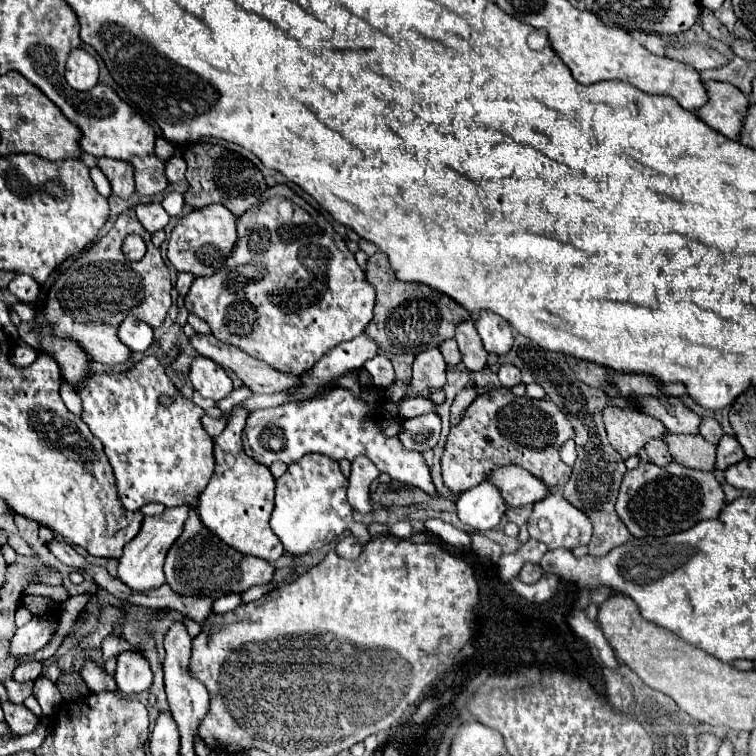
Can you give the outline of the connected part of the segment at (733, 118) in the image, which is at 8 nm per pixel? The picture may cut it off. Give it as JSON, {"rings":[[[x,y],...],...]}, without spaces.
{"rings":[[[707,82],[709,102],[697,110],[699,118],[723,136],[737,140],[743,128],[743,114],[749,110],[749,98],[729,82]]]}

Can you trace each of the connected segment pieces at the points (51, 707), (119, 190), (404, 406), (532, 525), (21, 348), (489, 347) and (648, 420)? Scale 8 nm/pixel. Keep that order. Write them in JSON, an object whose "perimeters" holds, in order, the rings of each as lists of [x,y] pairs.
{"perimeters":[[[[39,676],[39,678],[35,680],[31,694],[33,694],[33,696],[37,698],[37,702],[41,704],[45,716],[51,716],[51,714],[55,712],[57,704],[61,702],[61,694],[59,694],[57,686],[55,686],[47,676]]],[[[99,158],[97,168],[101,168],[101,172],[109,178],[115,196],[125,200],[133,196],[133,188],[135,188],[133,168],[127,162],[113,160],[113,158]]],[[[403,398],[397,404],[397,416],[407,420],[407,418],[415,418],[419,414],[425,414],[429,410],[435,410],[435,406],[427,400],[427,398]]],[[[549,494],[537,502],[527,526],[531,538],[545,542],[549,550],[587,546],[593,528],[589,518],[559,494]]],[[[15,344],[13,346],[13,352],[11,352],[11,362],[13,362],[13,366],[17,366],[17,368],[25,368],[25,366],[29,366],[31,362],[35,362],[35,358],[37,358],[37,352],[29,346],[29,344]]],[[[489,310],[479,312],[479,318],[475,320],[475,328],[477,328],[487,352],[503,356],[511,350],[513,330],[511,330],[509,322],[503,320],[499,314],[493,314]]],[[[607,406],[603,410],[603,420],[609,444],[621,454],[623,460],[635,456],[651,438],[661,438],[667,432],[657,418],[635,408]]]]}

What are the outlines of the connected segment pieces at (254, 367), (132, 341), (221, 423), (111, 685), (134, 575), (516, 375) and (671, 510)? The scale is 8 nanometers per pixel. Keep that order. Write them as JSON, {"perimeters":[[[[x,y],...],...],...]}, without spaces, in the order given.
{"perimeters":[[[[195,334],[191,344],[201,356],[207,356],[223,368],[233,370],[243,380],[243,384],[253,390],[253,394],[273,394],[299,386],[301,374],[283,374],[273,366],[251,358],[237,346],[219,342],[213,334]]],[[[125,318],[119,326],[119,338],[133,352],[145,352],[153,344],[153,328],[137,318]]],[[[205,414],[205,416],[203,416],[203,428],[215,438],[215,436],[219,436],[219,434],[223,432],[227,420],[229,420],[229,414],[225,414],[221,420],[215,420],[215,418],[211,418],[211,416]]],[[[85,658],[83,660],[83,666],[81,666],[81,678],[85,680],[87,688],[91,692],[105,692],[105,690],[111,690],[115,692],[118,690],[117,684],[115,684],[115,678],[111,674],[105,672],[105,668],[101,668],[95,660],[91,658]]],[[[185,504],[181,508],[167,508],[163,514],[143,520],[139,534],[125,546],[123,556],[119,558],[117,574],[119,574],[119,580],[123,584],[127,584],[131,590],[137,590],[137,592],[153,590],[153,588],[159,588],[161,584],[165,584],[163,560],[165,560],[167,550],[171,548],[171,544],[181,536],[187,512],[189,512],[189,508]]],[[[513,364],[499,366],[497,376],[499,376],[499,382],[501,382],[503,388],[513,388],[513,386],[521,384],[521,370],[517,366],[513,366]]],[[[641,462],[635,470],[625,472],[615,508],[619,518],[635,538],[659,538],[689,530],[701,520],[717,518],[723,508],[723,502],[725,494],[713,472],[691,470],[679,466],[677,462],[671,462],[665,468],[659,468],[651,462]]]]}

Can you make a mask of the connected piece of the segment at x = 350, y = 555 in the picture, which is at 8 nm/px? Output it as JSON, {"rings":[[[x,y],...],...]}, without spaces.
{"rings":[[[347,536],[335,546],[335,554],[345,560],[355,560],[361,554],[361,550],[363,550],[363,546],[357,542],[355,536]]]}

